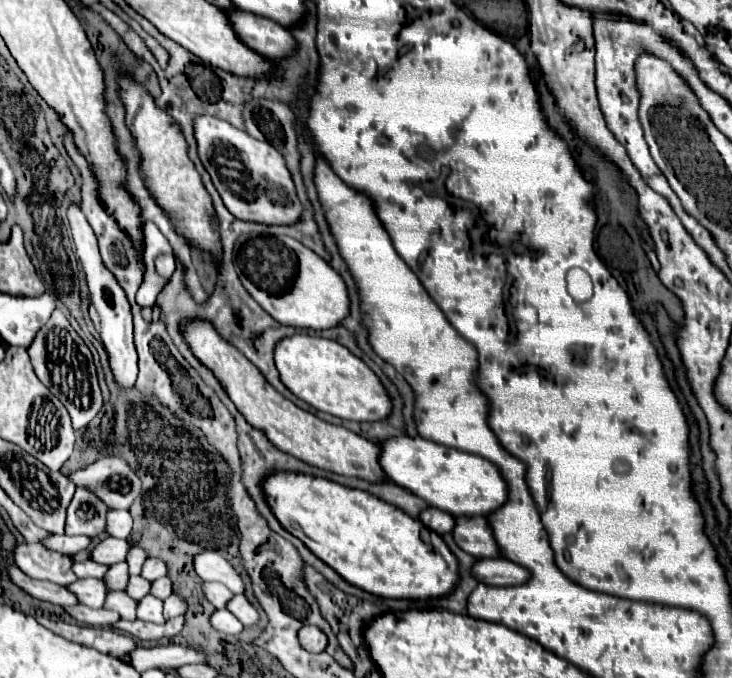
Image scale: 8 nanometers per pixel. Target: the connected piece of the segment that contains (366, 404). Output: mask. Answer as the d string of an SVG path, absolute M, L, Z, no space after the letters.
M294 334L276 346L274 360L284 386L316 410L320 410L318 400L322 400L320 412L354 422L382 422L392 414L392 398L380 378L368 368L364 360L334 340Z

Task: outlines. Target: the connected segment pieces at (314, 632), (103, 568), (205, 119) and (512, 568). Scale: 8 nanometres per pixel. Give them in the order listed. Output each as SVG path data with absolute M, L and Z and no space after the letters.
M304 626L298 632L298 640L308 652L322 652L326 650L326 644L328 644L326 634L318 626Z
M86 560L86 562L76 562L74 572L78 574L78 578L102 578L106 576L108 566L94 560Z
M198 116L198 120L194 120L194 130L200 160L212 176L212 182L222 196L226 208L238 220L268 226L290 226L300 222L304 206L296 194L296 186L286 166L286 160L276 148L272 148L270 144L262 144L250 134L236 130L230 124L212 116Z
M478 560L472 572L490 586L520 586L530 580L530 572L510 560Z

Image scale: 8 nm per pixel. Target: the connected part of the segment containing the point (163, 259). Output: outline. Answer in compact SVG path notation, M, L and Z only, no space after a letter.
M172 254L158 256L158 258L156 258L156 270L158 270L162 276L170 278L172 272L174 272L174 256L172 256Z

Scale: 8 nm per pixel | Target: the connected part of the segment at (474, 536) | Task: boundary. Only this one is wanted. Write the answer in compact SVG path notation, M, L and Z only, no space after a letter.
M484 516L456 518L452 536L464 552L468 552L476 558L502 558L500 548L492 534L492 526L490 526L488 518L484 518Z

